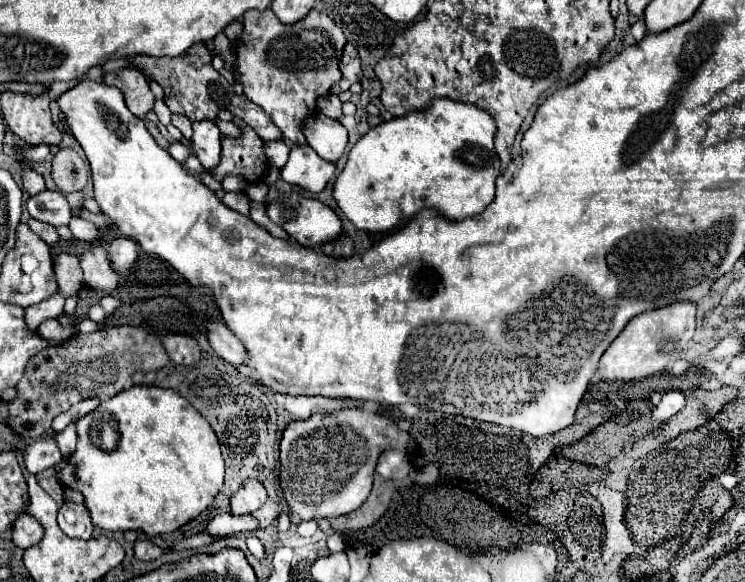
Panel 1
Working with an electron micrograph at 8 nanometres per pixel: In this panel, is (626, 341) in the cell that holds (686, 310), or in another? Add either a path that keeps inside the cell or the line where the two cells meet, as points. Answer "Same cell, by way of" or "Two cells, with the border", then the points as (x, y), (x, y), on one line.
Same cell, by way of (657, 336)

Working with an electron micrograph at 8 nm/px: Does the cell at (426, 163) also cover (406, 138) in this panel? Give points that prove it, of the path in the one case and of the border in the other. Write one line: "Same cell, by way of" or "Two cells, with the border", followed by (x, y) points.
Same cell, by way of (418, 148)

